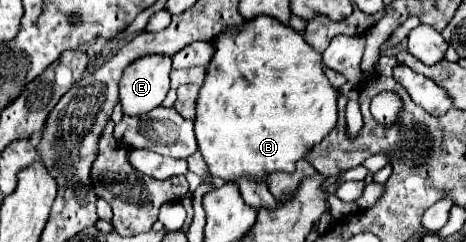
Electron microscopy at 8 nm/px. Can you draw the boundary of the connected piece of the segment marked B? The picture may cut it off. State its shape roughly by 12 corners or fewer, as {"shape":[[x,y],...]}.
{"shape":[[299,32],[213,40],[195,136],[225,182],[293,174],[337,122]]}

